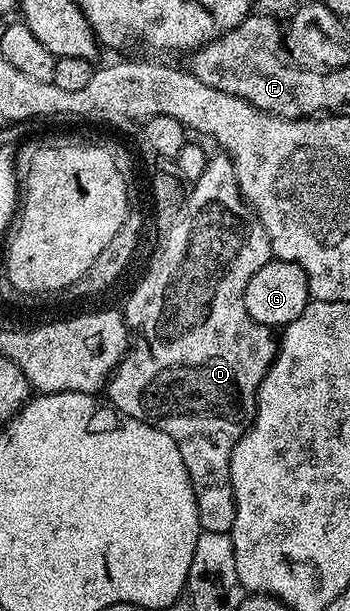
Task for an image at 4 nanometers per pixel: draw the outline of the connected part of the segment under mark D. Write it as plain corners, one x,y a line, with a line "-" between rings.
210,156
207,167
203,167
203,175
199,175
199,179
192,182
191,188
188,190
186,206
183,209
183,219
180,220
177,228
173,229
162,254
154,254
148,258
150,259
149,270
145,269
140,274
139,280
132,286
129,293
133,294
126,299
125,305
123,304
125,326
129,328
131,344
129,350
125,352
125,358
117,364
113,376
107,382
107,394
109,393
107,401
119,411
123,411
123,415
131,415
131,419
139,419
143,423
163,431
163,435
171,435
171,439
175,439
175,447
179,447
179,455
183,455
183,467
187,467
187,475
193,484
193,494
202,530
232,534
235,523
235,499
231,487
231,455
235,451
239,439
249,431
249,426
254,424
257,416
257,392
267,375
267,371
273,366
279,341
270,326
261,325
258,321
253,321
251,315
247,315
247,307
245,306
247,283
251,283
251,275
255,275
255,271
259,271
259,267
263,267
270,261
271,250
263,223
257,218
256,213
243,203
241,192
237,190
237,176
232,160
228,156
220,156

